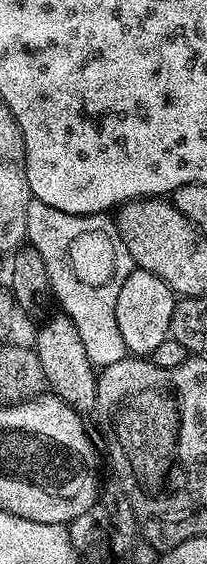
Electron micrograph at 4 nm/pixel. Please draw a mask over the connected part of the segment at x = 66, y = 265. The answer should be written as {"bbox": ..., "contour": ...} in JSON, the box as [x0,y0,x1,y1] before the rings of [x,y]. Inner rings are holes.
{"bbox":[27,200,130,368],"contour":[[[30,200],[27,204],[28,241],[43,258],[52,297],[61,301],[61,306],[65,309],[62,310],[64,317],[72,323],[86,348],[87,360],[95,368],[115,364],[115,360],[123,360],[127,356],[123,336],[119,336],[115,320],[115,300],[119,300],[119,288],[123,288],[123,280],[127,280],[130,267],[125,266],[127,255],[124,249],[119,248],[118,239],[114,237],[116,234],[116,221],[105,214],[68,214],[36,200]]]}

